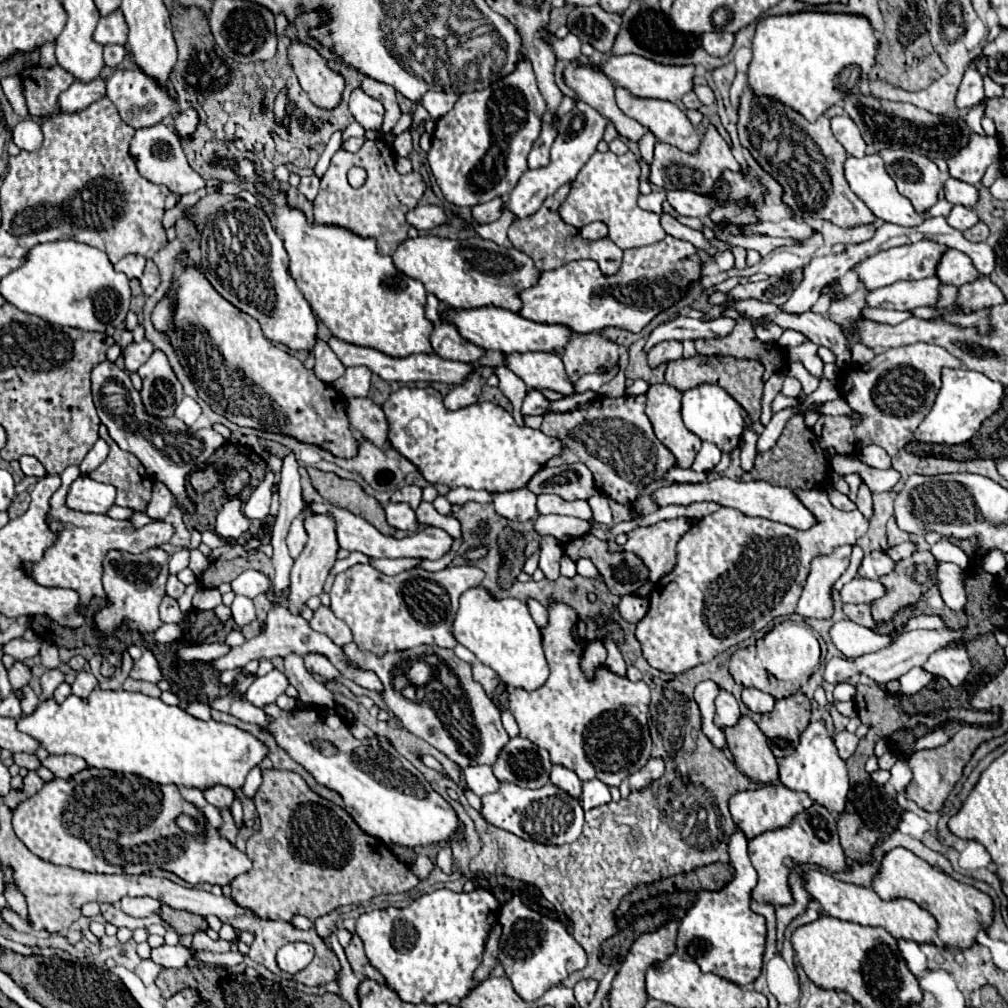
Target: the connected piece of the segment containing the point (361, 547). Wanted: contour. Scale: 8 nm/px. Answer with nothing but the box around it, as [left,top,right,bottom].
[301,478,453,560]

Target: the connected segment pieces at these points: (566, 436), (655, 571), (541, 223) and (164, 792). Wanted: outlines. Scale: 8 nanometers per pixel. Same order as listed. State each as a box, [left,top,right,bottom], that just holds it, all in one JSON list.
[[541,394,677,506],[623,518,691,584],[509,184,623,274],[13,768,251,884]]

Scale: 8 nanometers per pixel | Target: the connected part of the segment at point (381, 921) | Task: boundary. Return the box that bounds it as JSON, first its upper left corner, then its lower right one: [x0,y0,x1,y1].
[355,890,501,1004]

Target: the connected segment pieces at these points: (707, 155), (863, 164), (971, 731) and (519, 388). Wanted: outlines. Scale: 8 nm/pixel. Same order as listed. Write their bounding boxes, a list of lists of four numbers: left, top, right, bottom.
[[651,126,741,196],[845,154,953,226],[907,724,999,812],[495,366,529,414]]

